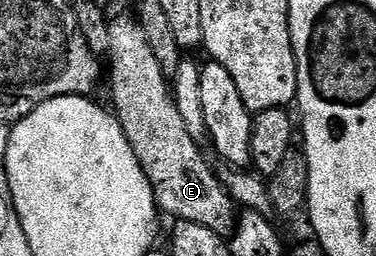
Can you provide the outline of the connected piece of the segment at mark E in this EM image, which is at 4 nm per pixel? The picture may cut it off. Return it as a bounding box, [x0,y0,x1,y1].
[108,17,238,239]

